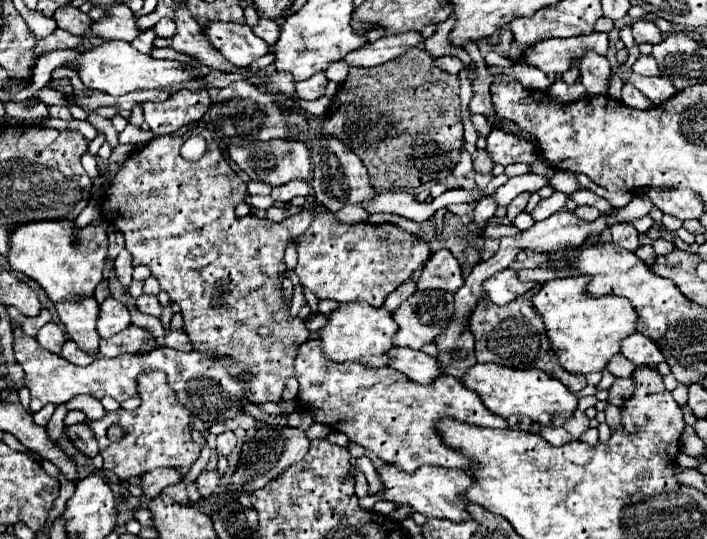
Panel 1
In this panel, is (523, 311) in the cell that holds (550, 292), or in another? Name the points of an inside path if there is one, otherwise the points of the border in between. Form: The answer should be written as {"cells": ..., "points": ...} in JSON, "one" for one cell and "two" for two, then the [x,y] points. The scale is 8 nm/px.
{"cells":"two","points":[[540,284],[541,289],[531,298],[534,309],[541,315],[549,337],[551,350],[557,355],[561,368],[573,374]]}

